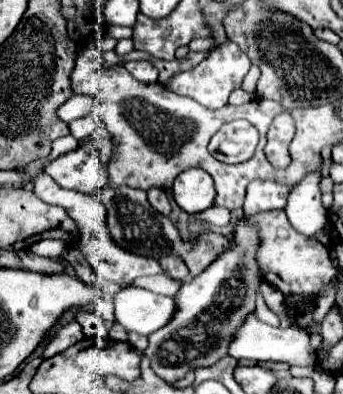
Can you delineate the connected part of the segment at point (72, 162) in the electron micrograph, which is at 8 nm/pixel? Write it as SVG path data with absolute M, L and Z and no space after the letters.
M111 136L91 140L51 162L45 172L63 188L93 194L109 182L107 166L113 160L113 148Z

